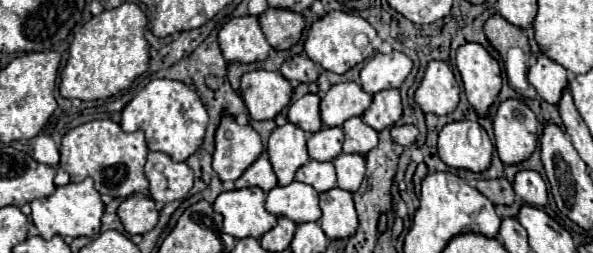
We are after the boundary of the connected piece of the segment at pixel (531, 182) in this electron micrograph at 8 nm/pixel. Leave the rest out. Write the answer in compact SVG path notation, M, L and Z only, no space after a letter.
M526 169L526 171L518 171L516 179L514 179L514 191L516 195L528 203L528 205L536 205L542 207L548 201L548 189L546 189L546 181L542 179L542 175L538 171Z

